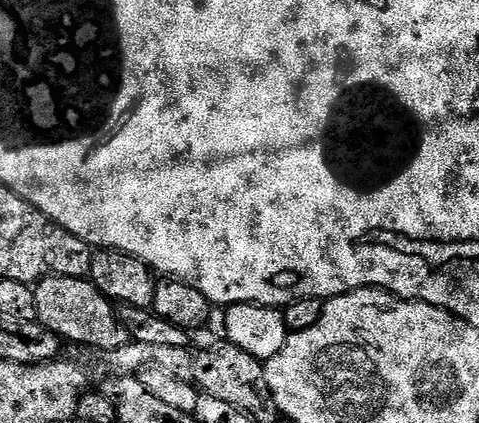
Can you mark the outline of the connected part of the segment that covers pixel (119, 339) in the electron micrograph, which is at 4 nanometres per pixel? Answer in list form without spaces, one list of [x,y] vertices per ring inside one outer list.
[[[45,276],[43,280],[37,280],[34,287],[36,319],[60,337],[61,341],[68,343],[69,340],[72,344],[101,348],[105,354],[111,354],[123,344],[129,343],[126,330],[120,326],[113,301],[101,294],[91,279],[82,276]]]

